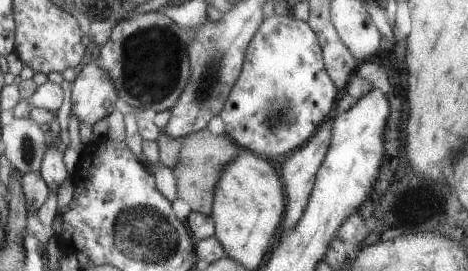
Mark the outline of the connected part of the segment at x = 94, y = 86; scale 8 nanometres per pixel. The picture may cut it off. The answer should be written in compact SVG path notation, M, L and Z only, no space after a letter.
M99 61L87 63L81 73L75 79L72 91L72 115L80 122L93 126L96 122L107 118L115 110L115 103L119 96L114 89L111 79L108 78L106 70L101 67Z

